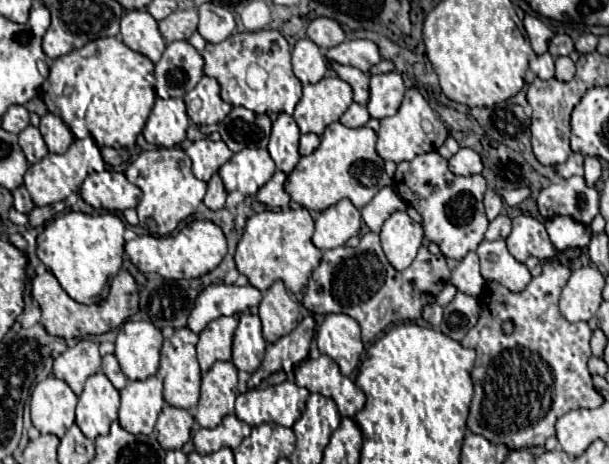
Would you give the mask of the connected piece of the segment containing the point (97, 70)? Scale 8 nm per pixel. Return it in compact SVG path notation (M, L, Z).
M103 37L87 43L81 49L71 51L69 55L63 55L49 65L49 77L45 79L40 89L40 96L45 101L47 109L59 117L71 129L74 137L84 139L93 137L99 147L115 147L115 149L129 149L135 145L137 135L141 133L153 103L155 103L155 89L137 73L135 61L147 61L143 55L131 51L123 41L117 37Z

